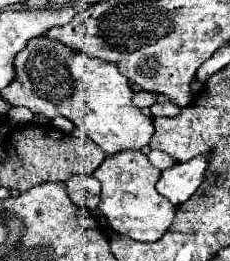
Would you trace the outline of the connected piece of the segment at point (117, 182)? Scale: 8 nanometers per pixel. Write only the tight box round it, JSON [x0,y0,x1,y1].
[96,151,176,241]

